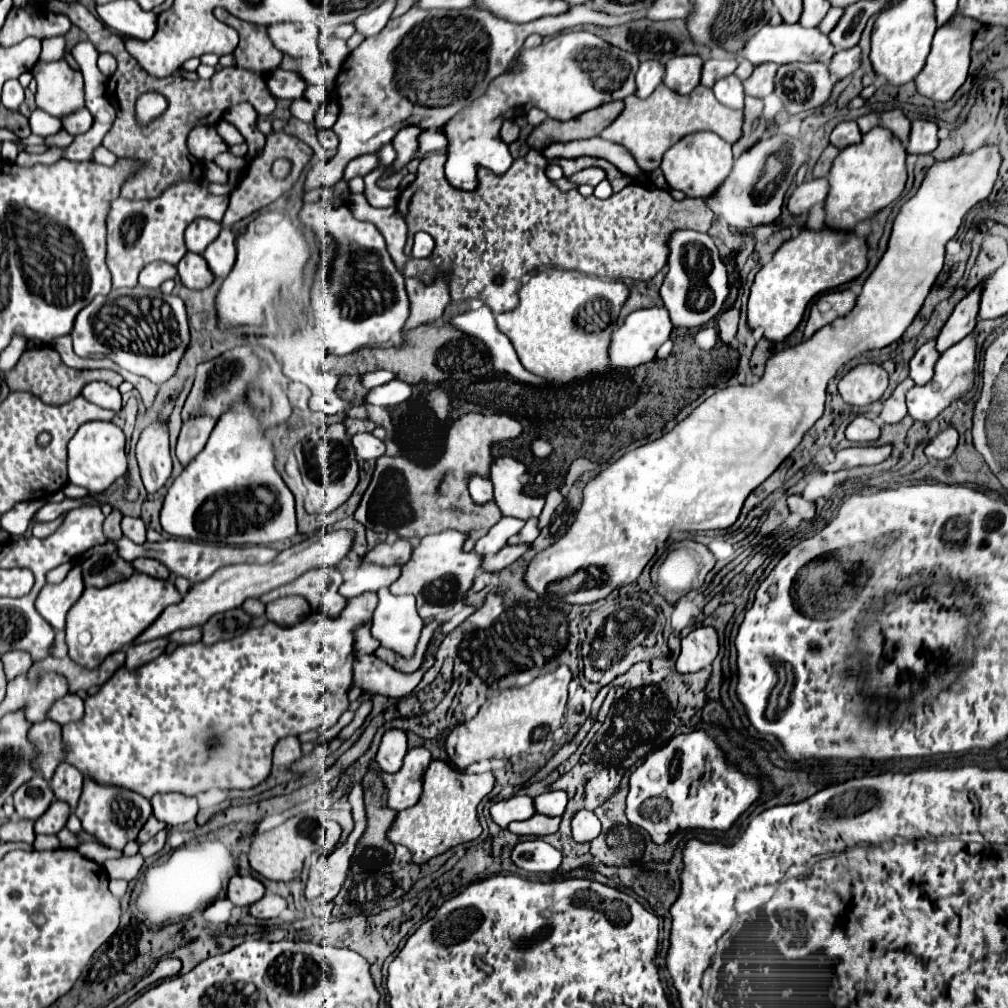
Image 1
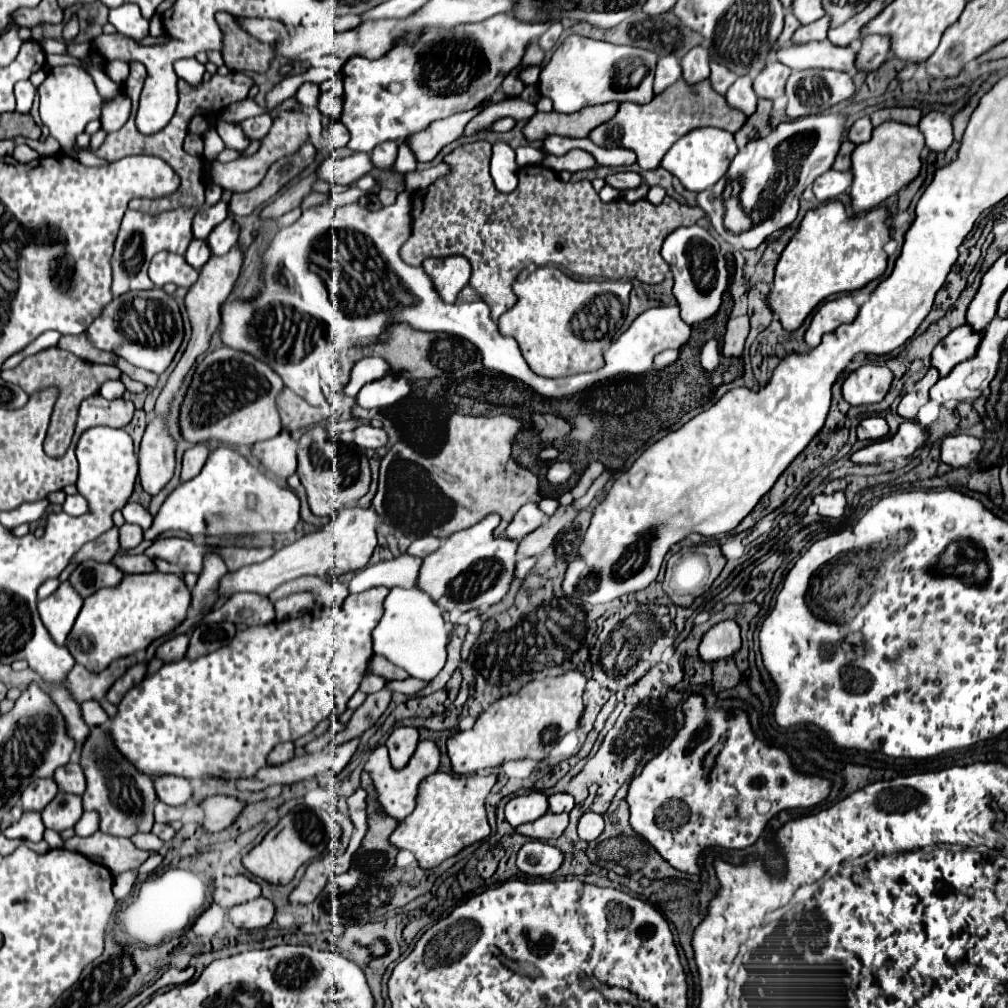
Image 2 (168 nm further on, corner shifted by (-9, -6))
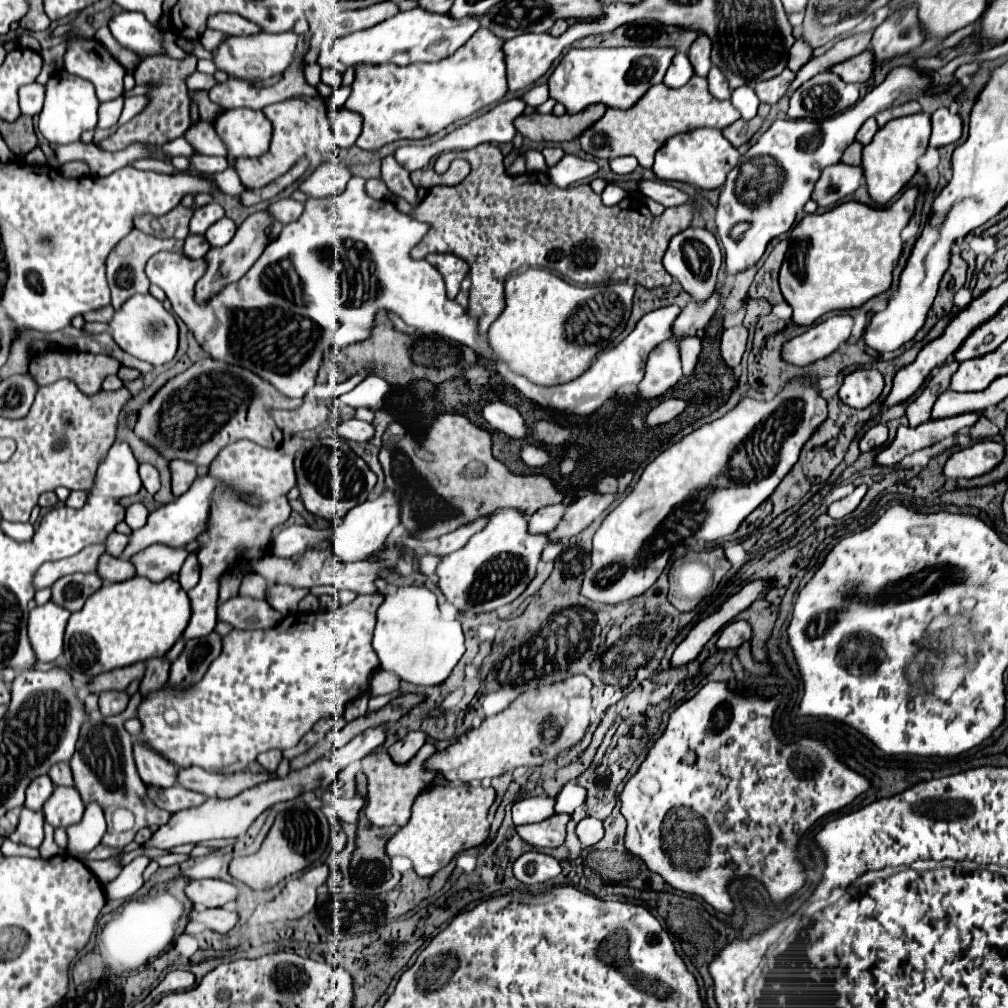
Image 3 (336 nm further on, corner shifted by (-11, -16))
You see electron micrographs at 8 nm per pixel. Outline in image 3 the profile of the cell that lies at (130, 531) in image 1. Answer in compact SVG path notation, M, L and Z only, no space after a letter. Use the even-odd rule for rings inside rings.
M113 532L113 534L107 538L107 542L105 542L107 552L109 552L111 556L121 556L121 552L125 550L127 544L129 544L129 536L119 534L119 532Z

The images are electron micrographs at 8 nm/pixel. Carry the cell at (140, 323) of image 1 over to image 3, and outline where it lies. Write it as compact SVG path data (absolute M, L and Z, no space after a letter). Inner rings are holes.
M135 294L131 296L113 316L113 320L109 322L109 334L113 336L113 340L117 342L117 346L139 358L149 362L151 366L163 366L167 362L173 360L175 352L177 352L177 340L179 340L179 330L177 330L177 322L175 316L171 312L167 312L163 308L163 304L153 298L151 294Z

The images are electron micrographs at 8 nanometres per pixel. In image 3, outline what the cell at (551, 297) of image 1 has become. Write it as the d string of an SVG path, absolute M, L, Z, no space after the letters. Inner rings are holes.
M529 268L523 274L515 274L505 282L505 310L489 328L489 346L503 360L511 372L527 376L539 386L559 386L579 378L593 364L595 356L611 346L611 342L623 332L631 316L631 298L635 286L627 282L599 284L599 286L575 286L543 268Z

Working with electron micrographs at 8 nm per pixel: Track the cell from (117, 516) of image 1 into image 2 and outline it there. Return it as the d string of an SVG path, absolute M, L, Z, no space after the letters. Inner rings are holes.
M111 528L109 532L101 534L101 538L95 538L93 542L87 542L85 546L81 546L81 550L73 556L73 562L69 564L79 564L85 560L111 562L117 550L119 550L119 528Z

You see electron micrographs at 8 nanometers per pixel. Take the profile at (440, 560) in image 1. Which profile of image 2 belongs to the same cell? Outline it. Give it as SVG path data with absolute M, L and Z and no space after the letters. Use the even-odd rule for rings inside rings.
M489 514L475 526L459 530L449 538L445 538L443 546L423 560L419 572L419 586L443 610L447 612L451 612L453 608L461 612L473 608L487 610L509 592L509 586L515 580L515 564L517 564L515 554L519 542L507 536L495 536L493 530L499 526L499 522L501 522L499 514Z

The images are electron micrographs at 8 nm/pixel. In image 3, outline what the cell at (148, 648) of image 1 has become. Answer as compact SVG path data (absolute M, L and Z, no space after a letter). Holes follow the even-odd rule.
M125 690L121 692L101 692L99 696L99 710L101 716L117 716L127 708L129 694Z

